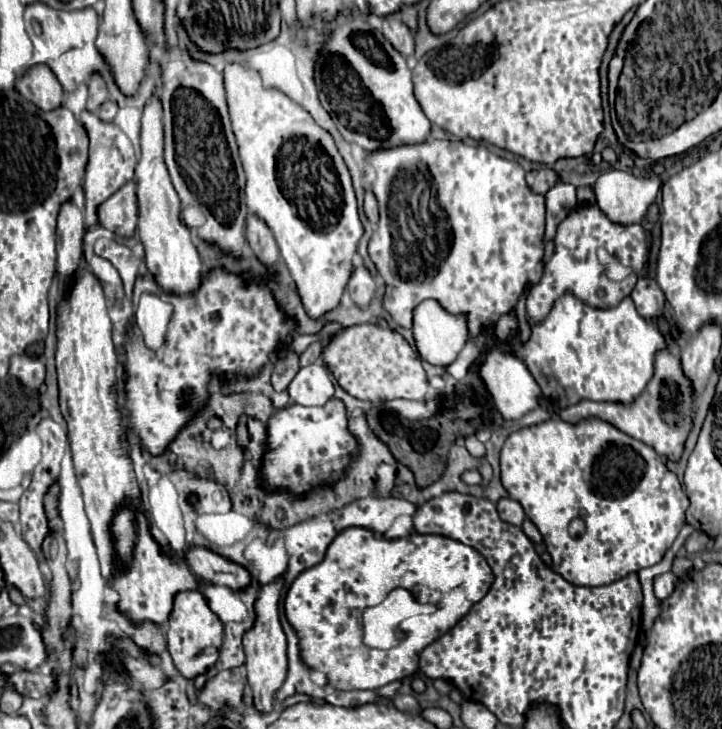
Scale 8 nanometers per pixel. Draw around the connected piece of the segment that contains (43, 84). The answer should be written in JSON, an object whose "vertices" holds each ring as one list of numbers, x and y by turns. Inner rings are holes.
{"vertices":[[33,65,17,81,15,89,43,111,51,111,65,103,63,87,55,83,55,75,47,65]]}

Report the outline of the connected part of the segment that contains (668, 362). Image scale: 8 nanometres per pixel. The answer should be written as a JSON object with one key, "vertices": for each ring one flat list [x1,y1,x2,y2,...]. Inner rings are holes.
{"vertices":[[669,347,659,351,655,357,655,375,647,383,645,391,631,403,597,403,597,401,579,401,571,407,559,411,559,417,567,423,577,423,587,417,599,417,629,437,643,441,653,447,659,455,665,455,677,461,683,453,683,443,691,431,691,409,693,409,693,391,691,381,683,375,681,363,675,355,671,355]]}

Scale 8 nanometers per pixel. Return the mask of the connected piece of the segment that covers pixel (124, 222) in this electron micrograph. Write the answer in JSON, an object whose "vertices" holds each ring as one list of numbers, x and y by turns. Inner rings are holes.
{"vertices":[[127,181,107,201,97,207,99,225,119,237,133,237,137,227,137,197,135,183],[113,197,113,199,111,199]]}

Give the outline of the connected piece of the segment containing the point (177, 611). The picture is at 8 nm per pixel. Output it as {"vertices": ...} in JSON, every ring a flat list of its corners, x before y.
{"vertices":[[179,591,173,601,167,633,167,649,179,673,187,679,195,679,197,675,205,673,213,663,217,663,221,641,223,641,223,623,209,609,205,597,199,591]]}

